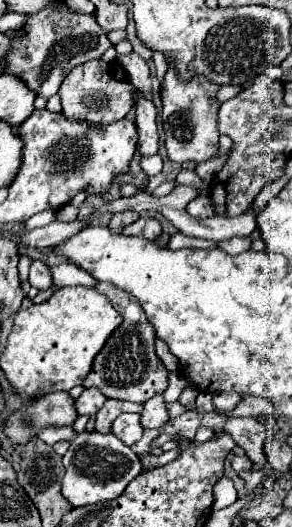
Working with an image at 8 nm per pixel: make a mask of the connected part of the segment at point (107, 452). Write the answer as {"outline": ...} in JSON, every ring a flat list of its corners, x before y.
{"outline":[[44,427,38,431,38,437,60,437,70,443,70,449,64,453,64,467,66,475,62,481,62,491,64,497,74,505,74,507,84,507,100,501,110,501,116,499,128,483,142,473,142,463,134,455,130,447,126,447,114,433,98,433,98,431,82,431,76,433,74,427]]}

